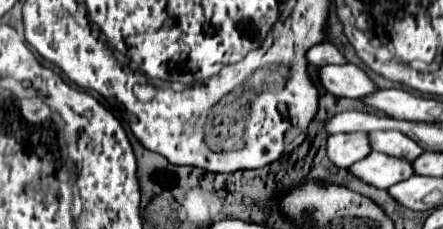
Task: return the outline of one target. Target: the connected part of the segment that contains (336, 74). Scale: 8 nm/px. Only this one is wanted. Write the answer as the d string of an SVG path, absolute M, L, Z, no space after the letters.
M354 64L320 68L320 82L328 92L344 98L364 98L380 90L370 76Z

